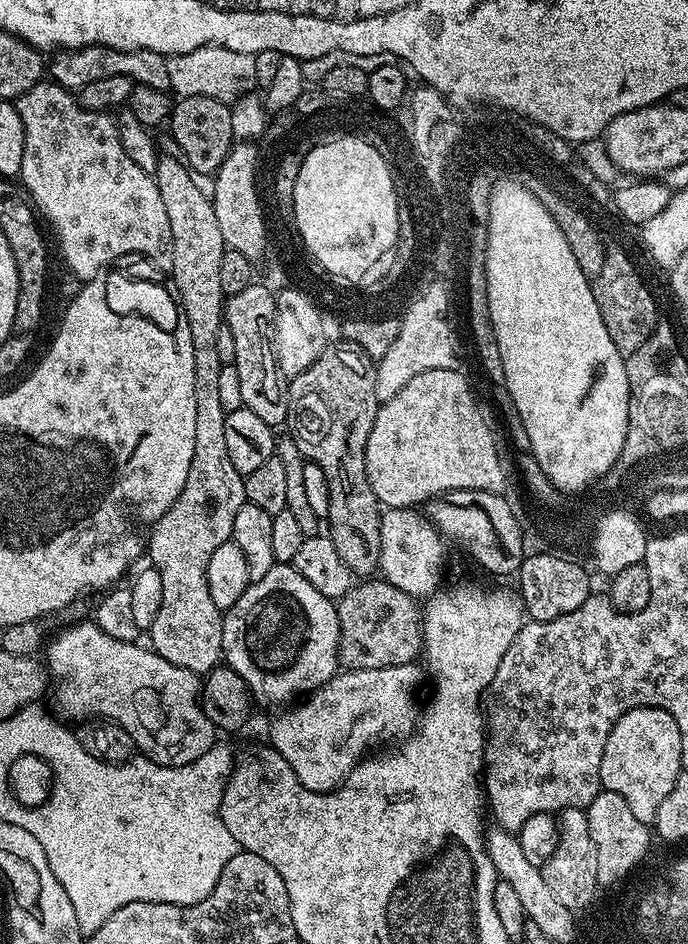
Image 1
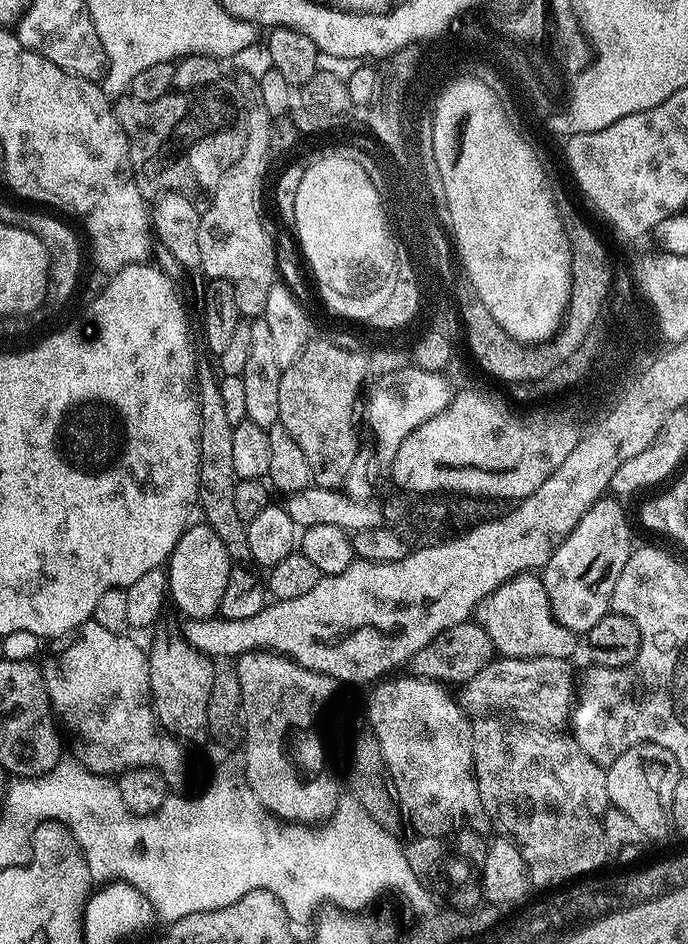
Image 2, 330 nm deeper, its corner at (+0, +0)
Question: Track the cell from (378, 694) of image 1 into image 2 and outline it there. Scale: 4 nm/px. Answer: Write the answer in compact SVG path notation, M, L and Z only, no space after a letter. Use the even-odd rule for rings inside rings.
M539 656L536 659L496 658L486 663L474 678L463 685L460 700L463 705L468 704L474 708L480 708L476 710L511 712L535 728L556 732L569 723L571 710L576 700L576 678L572 676L570 665L568 660L545 656Z

